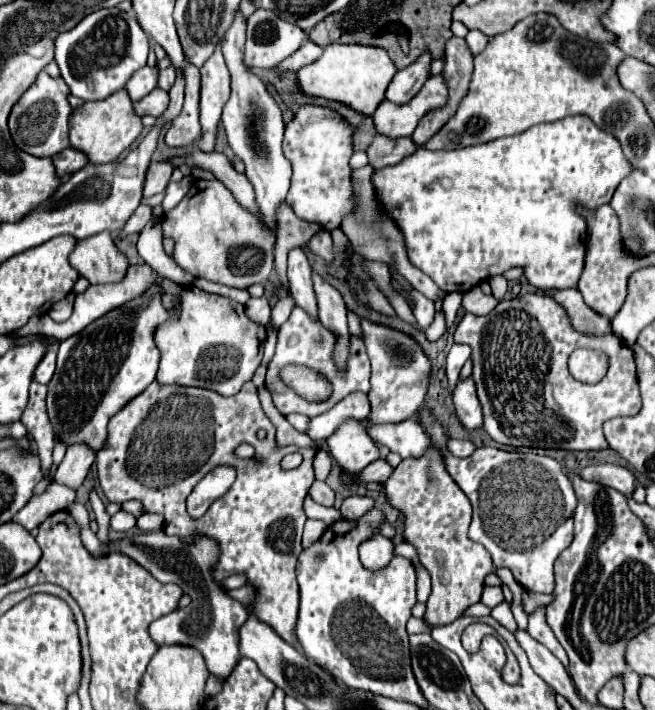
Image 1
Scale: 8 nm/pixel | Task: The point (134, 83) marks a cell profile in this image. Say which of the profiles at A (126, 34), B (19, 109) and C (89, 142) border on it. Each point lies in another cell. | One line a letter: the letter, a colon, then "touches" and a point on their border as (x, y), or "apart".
A: touches (132, 74)
B: apart
C: touches (127, 95)

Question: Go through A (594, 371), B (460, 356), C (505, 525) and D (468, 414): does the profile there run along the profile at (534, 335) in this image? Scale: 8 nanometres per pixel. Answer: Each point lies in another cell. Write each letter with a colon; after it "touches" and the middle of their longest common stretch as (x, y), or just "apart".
A: touches (589, 348)
B: touches (468, 345)
C: touches (537, 450)
D: touches (478, 399)

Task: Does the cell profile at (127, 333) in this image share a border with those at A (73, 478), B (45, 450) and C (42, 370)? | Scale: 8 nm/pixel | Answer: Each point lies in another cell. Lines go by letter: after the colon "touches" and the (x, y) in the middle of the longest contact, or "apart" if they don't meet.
A: touches (83, 444)
B: touches (47, 412)
C: touches (55, 367)

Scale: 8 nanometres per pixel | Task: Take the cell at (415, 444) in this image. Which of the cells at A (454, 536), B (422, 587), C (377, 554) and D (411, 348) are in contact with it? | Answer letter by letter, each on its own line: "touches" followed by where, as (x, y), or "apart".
A: touches (418, 457)
B: apart
C: apart
D: touches (388, 423)

